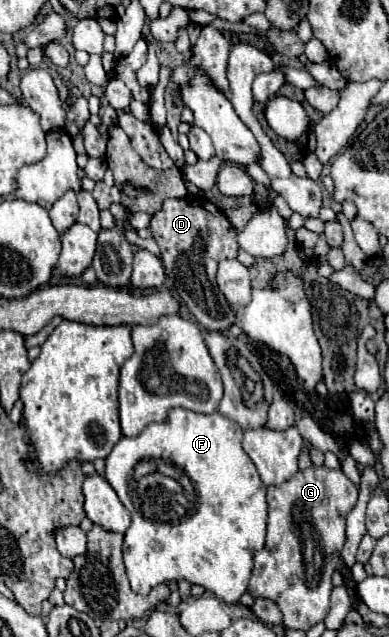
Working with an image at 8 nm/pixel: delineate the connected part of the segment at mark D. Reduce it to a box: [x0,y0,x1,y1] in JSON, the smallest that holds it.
[152,196,238,332]

